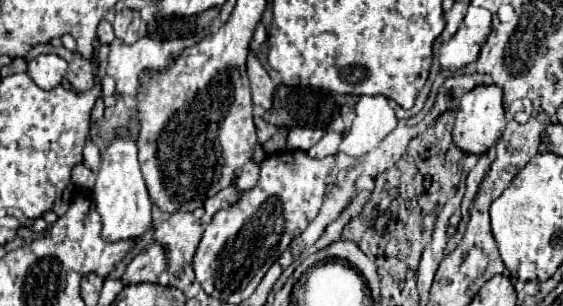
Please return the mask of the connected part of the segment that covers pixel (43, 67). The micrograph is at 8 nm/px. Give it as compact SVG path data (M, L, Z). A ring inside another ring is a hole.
M39 55L29 63L27 73L41 89L53 89L63 81L67 63L57 55Z

